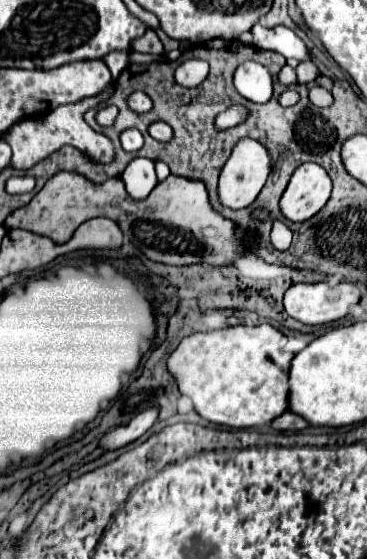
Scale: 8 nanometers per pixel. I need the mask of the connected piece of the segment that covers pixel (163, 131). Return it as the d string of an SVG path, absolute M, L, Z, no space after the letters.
M155 121L149 125L149 135L157 141L169 141L173 137L173 129L165 121Z

